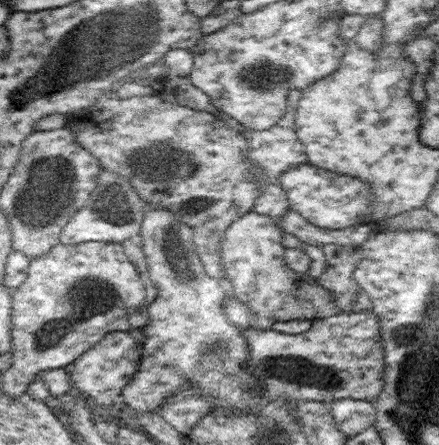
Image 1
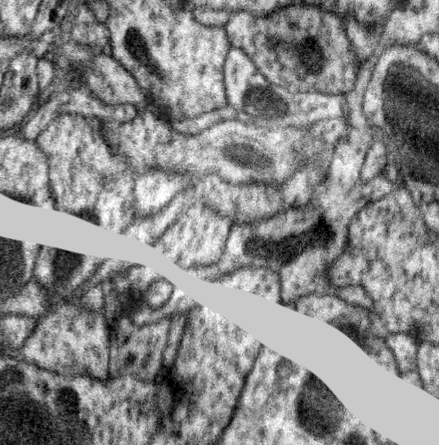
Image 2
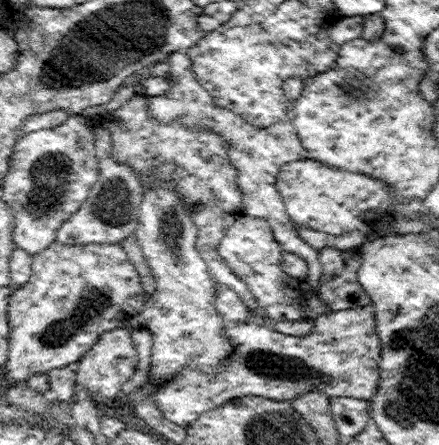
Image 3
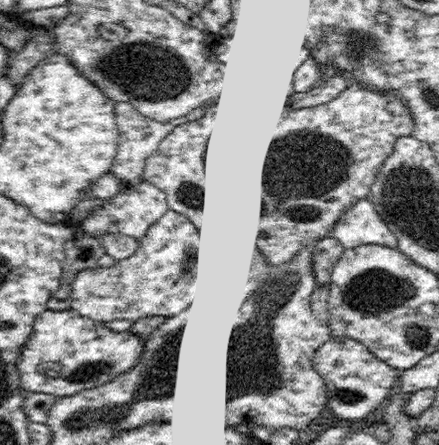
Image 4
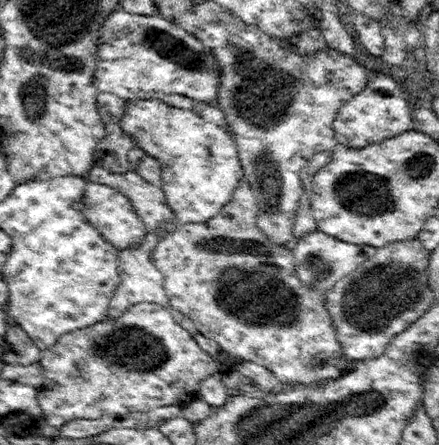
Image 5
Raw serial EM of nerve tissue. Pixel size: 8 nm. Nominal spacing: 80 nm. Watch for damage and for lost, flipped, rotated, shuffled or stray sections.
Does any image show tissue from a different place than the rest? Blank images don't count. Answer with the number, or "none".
none

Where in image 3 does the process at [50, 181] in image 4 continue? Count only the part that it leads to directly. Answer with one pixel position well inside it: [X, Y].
[366, 116]

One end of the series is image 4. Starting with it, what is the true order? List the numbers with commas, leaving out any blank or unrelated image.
4, 5, 1, 3, 2

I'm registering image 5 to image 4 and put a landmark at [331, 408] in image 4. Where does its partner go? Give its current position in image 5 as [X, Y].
[371, 76]

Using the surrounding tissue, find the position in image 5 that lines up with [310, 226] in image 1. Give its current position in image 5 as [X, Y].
[134, 193]

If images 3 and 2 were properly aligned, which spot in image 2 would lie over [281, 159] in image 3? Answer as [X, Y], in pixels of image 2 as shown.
[282, 275]

